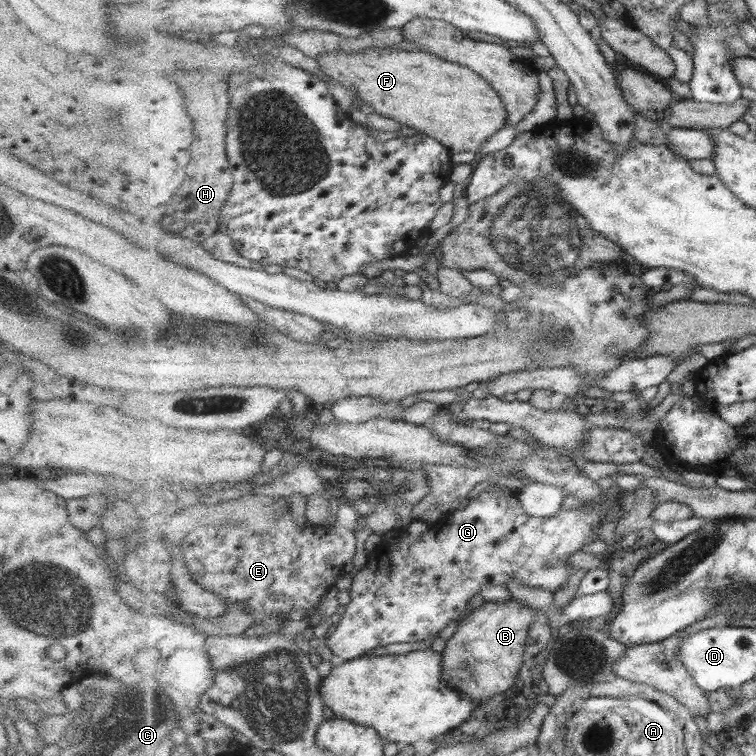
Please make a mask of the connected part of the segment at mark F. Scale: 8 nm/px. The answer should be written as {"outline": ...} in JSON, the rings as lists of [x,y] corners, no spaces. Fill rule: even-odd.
{"outline":[[[369,47],[352,53],[336,49],[319,54],[316,60],[322,72],[346,87],[352,96],[358,96],[364,104],[372,106],[379,114],[400,122],[402,126],[436,138],[453,153],[464,150],[477,154],[488,138],[505,126],[508,110],[500,94],[497,94],[489,82],[468,66],[449,62],[436,54],[391,47]]]}

